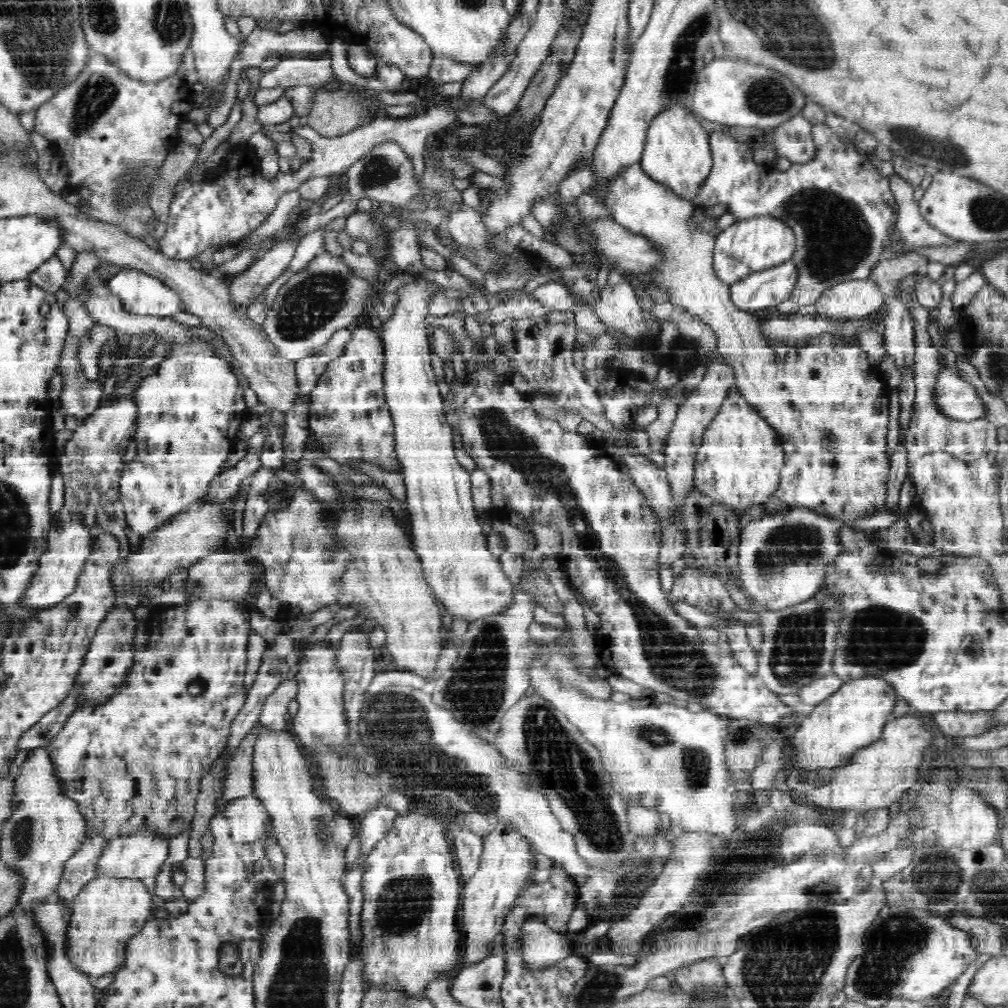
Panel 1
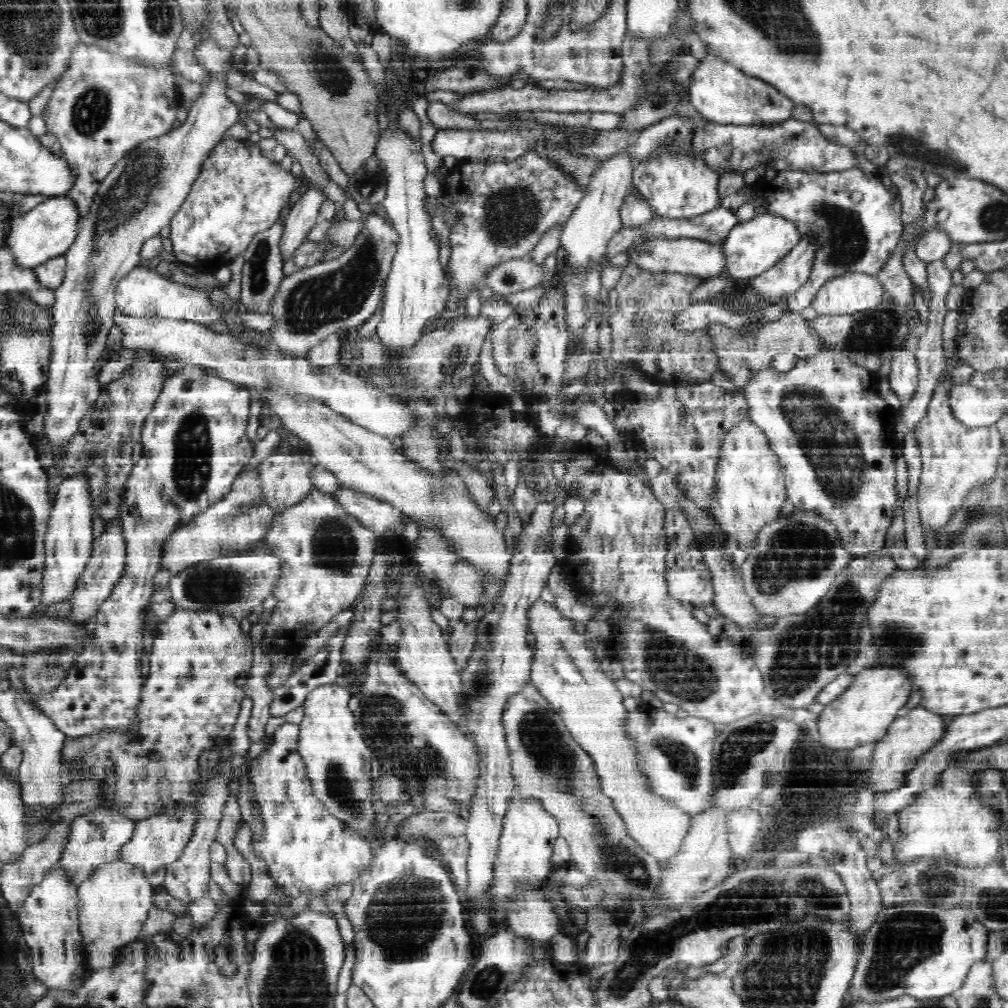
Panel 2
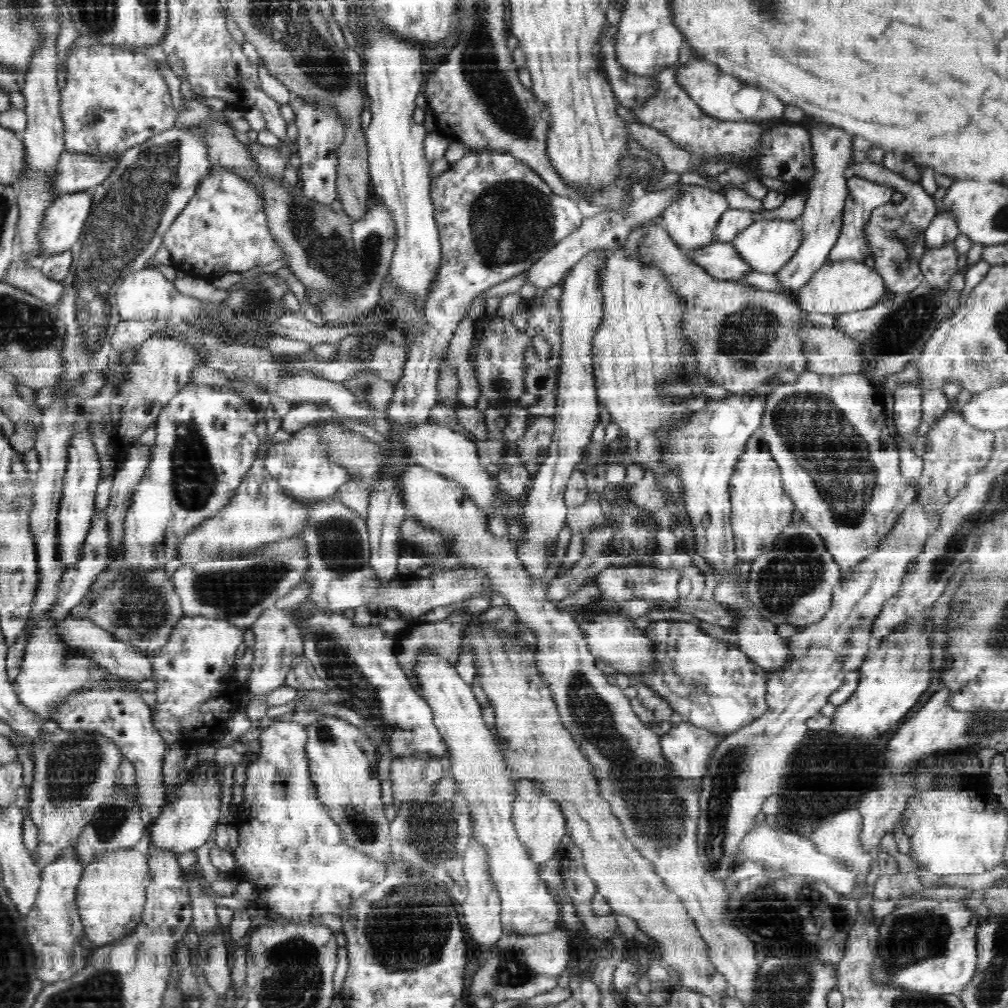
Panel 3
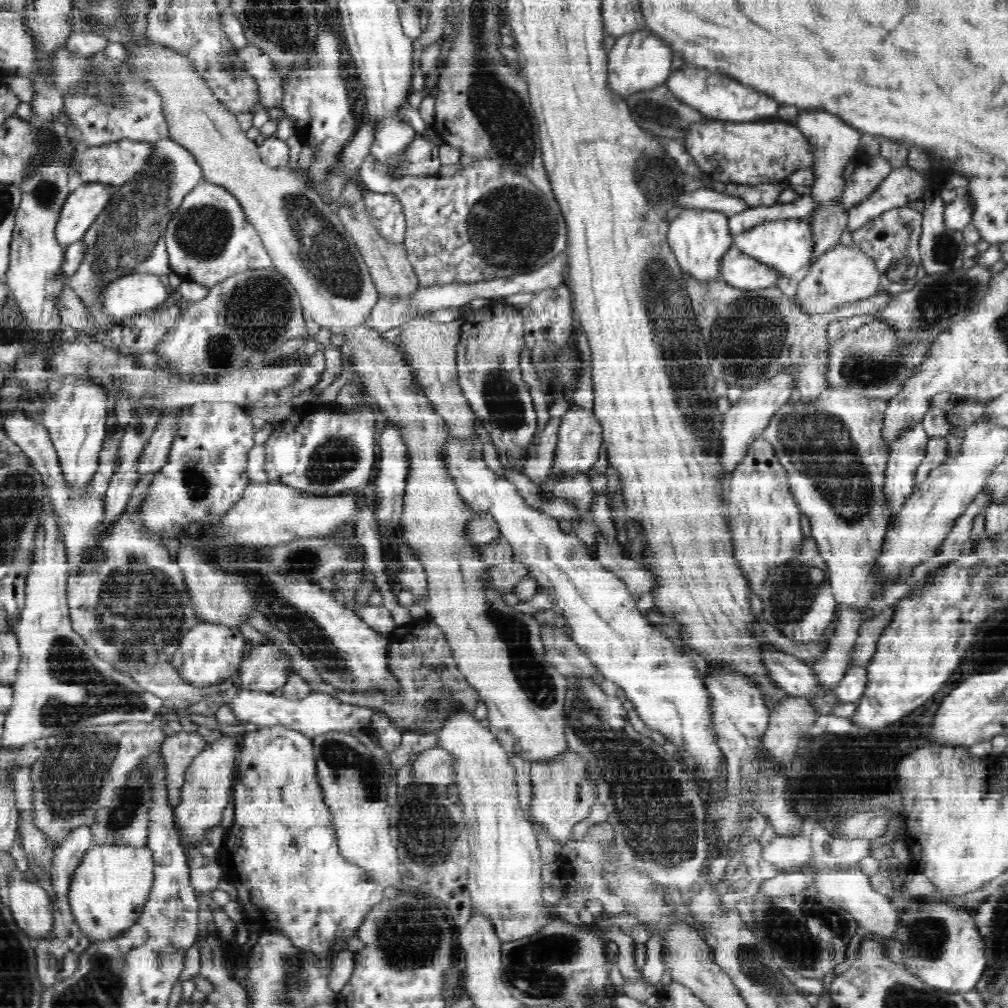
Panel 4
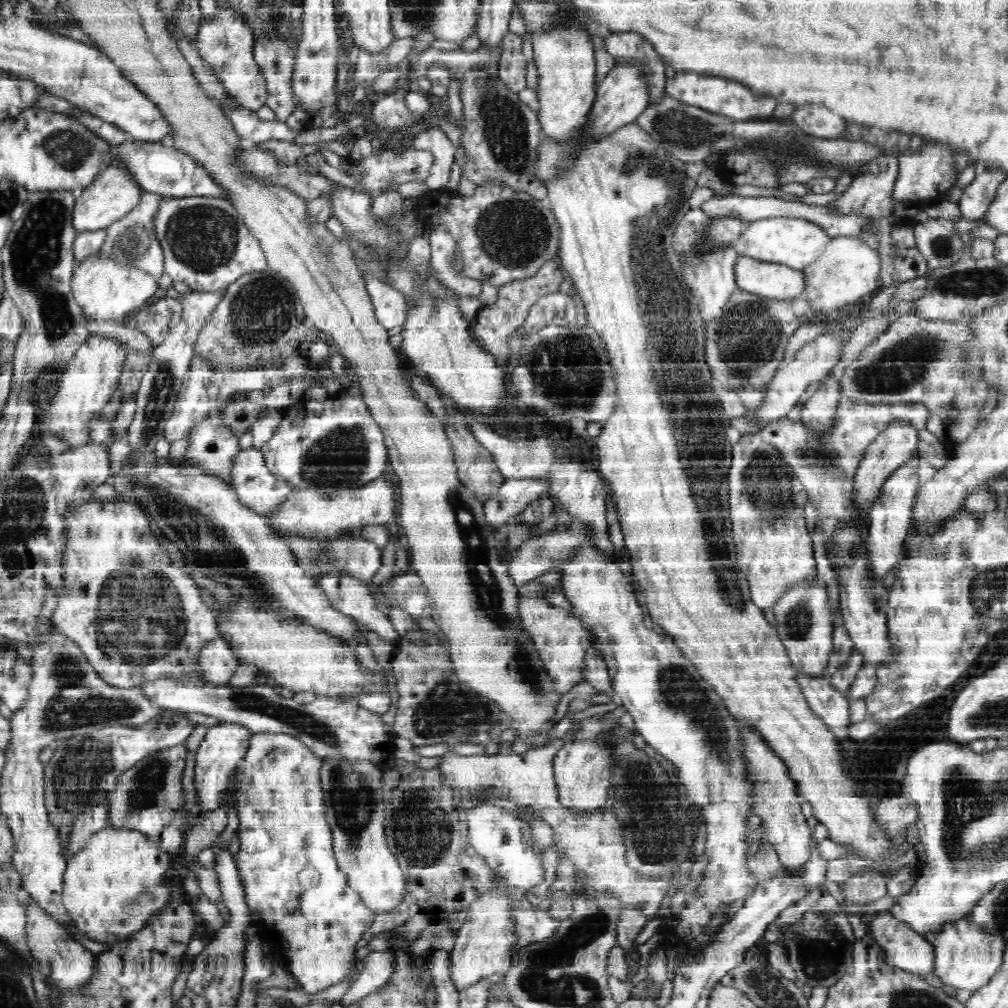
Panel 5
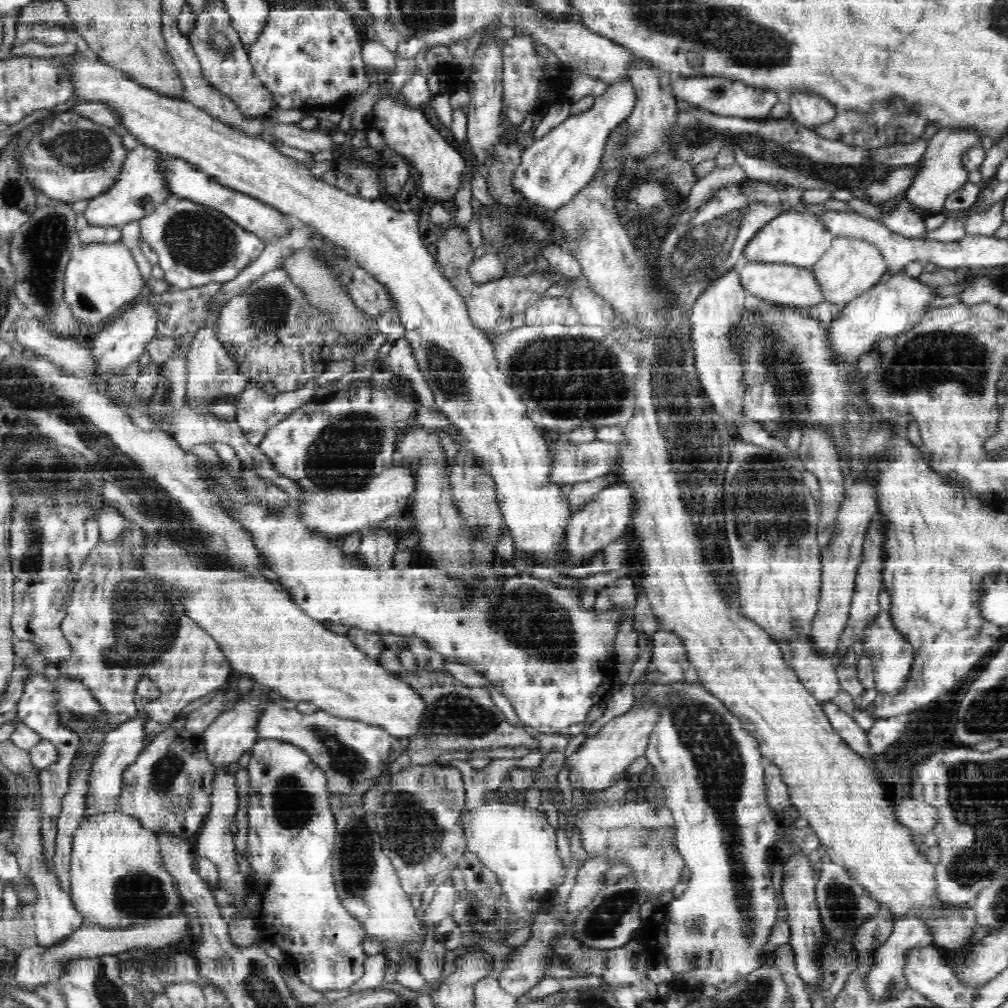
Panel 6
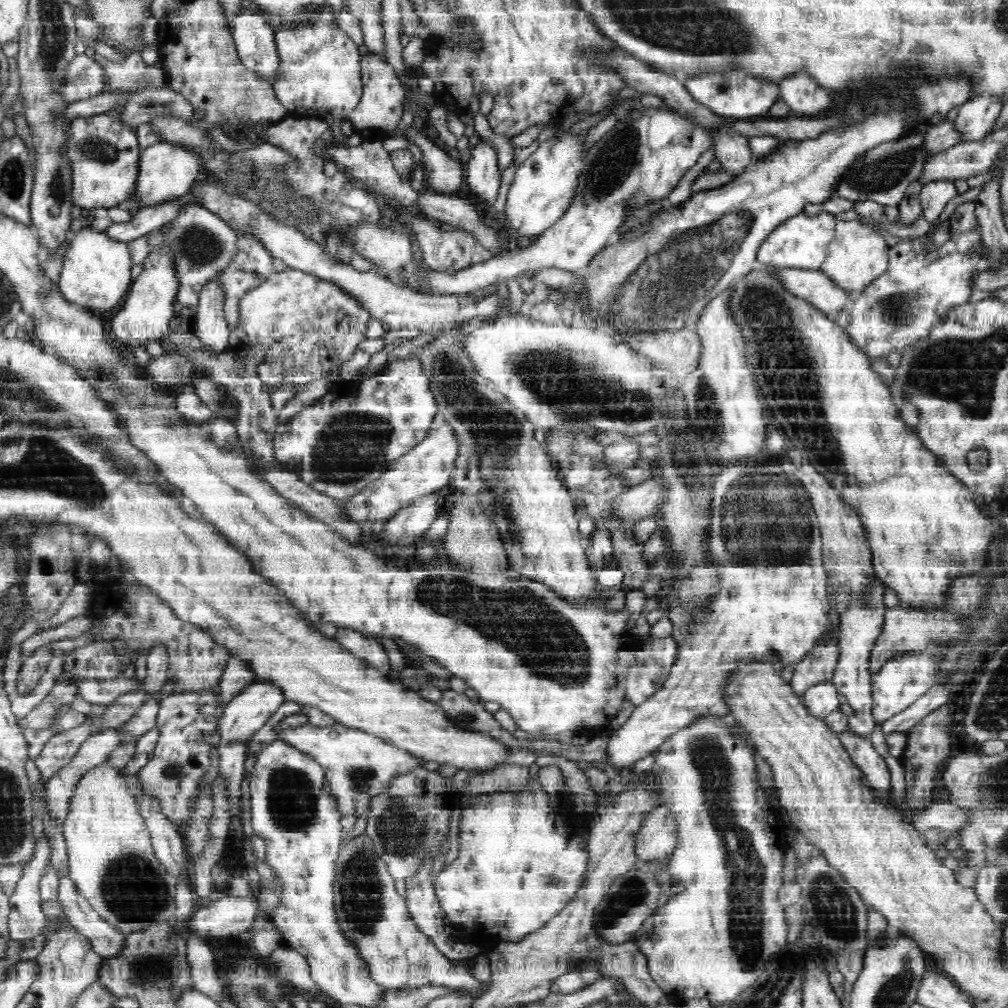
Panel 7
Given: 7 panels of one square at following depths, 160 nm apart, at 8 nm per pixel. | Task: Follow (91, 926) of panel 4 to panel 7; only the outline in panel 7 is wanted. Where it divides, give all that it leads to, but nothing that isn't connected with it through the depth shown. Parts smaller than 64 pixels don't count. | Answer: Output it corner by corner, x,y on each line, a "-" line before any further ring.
102,763
101,765
91,768
90,771
81,776
81,779
75,786
74,794
75,795
69,800
70,812
64,819
63,837
65,838
67,846
68,870
70,871
69,876
74,881
77,891
87,900
88,903
90,903
90,906
98,912
103,919
106,919
107,923
110,923
114,928
117,928
120,932
123,932
126,935
133,932
140,932
152,922
169,921
174,924
177,879
168,873
166,867
154,854
151,835
145,826
144,820
138,813
137,798
134,794
131,794
130,789
128,788
128,778
123,773
120,773
118,769
114,769
114,767
106,765
106,763

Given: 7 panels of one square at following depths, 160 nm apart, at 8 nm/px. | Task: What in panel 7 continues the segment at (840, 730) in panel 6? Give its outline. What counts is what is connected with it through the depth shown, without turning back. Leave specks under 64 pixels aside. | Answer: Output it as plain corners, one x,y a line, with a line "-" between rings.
849,730
840,732
841,743
864,773
864,780
874,791
880,793
880,803
887,803
888,790
891,786
891,776
885,758
880,756
868,737
854,734

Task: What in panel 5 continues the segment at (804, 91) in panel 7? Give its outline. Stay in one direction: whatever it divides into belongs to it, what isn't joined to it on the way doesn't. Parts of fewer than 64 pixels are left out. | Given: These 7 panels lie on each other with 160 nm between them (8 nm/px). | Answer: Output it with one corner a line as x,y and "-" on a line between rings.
806,104
796,106
796,111
791,116
793,121
806,136
819,139
840,139
847,134
846,120
842,116
822,108
822,104

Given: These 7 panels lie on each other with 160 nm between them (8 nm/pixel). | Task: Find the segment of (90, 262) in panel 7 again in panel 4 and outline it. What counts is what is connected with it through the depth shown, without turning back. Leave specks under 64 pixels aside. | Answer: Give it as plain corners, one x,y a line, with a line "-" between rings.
140,273
123,276
109,284
109,291
102,295
103,307
116,322
124,317
160,310
172,293
158,274

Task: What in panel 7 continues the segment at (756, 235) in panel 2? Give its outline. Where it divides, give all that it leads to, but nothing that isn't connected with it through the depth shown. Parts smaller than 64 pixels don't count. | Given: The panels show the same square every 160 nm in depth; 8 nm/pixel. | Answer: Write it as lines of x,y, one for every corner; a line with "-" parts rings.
826,210
817,216
807,216
805,213
796,214
779,224
759,245
753,270
776,268
802,268
818,270
826,260
829,244
835,239
837,218

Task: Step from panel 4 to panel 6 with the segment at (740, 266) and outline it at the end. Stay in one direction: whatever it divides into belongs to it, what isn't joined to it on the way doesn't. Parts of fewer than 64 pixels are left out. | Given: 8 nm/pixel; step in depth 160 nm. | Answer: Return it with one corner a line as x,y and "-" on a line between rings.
747,262
740,272
742,286
749,298
756,301
764,300
770,304
808,309
815,304
824,302
822,291
818,288
811,269
791,266
786,263
753,263

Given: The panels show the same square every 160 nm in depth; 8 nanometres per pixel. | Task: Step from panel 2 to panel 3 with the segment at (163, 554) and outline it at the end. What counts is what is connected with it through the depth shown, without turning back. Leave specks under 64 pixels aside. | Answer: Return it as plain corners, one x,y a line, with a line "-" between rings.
273,407
265,409
264,417
266,434
261,439
256,458
250,470
242,477
234,496
214,513
214,516
203,520
191,532
188,532
177,547
177,559
182,565
205,562
217,556
239,557
255,552
264,544
275,542
280,538
292,539
303,528
306,505
292,503
278,488
274,477
266,470
265,460
272,444
271,438
281,427
282,417
276,414

